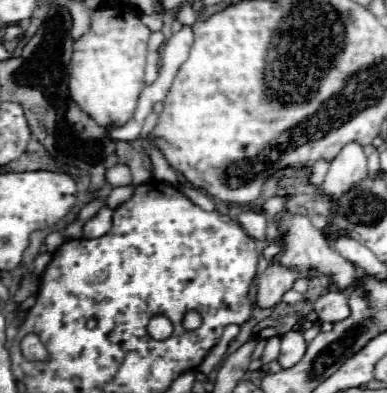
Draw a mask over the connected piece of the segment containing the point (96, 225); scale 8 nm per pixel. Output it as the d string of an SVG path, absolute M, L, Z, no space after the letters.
M107 206L101 208L93 218L89 218L83 224L83 238L99 238L107 234L111 230L111 216L113 216L113 210L109 210Z

